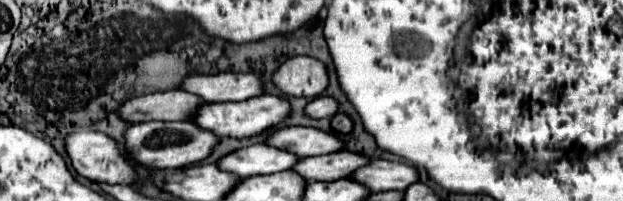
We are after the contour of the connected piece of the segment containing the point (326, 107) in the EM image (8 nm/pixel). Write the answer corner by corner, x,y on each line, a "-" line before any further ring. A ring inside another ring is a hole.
320,96
314,98
308,106
306,106
306,114
310,118
332,118
338,112
338,102
330,96

